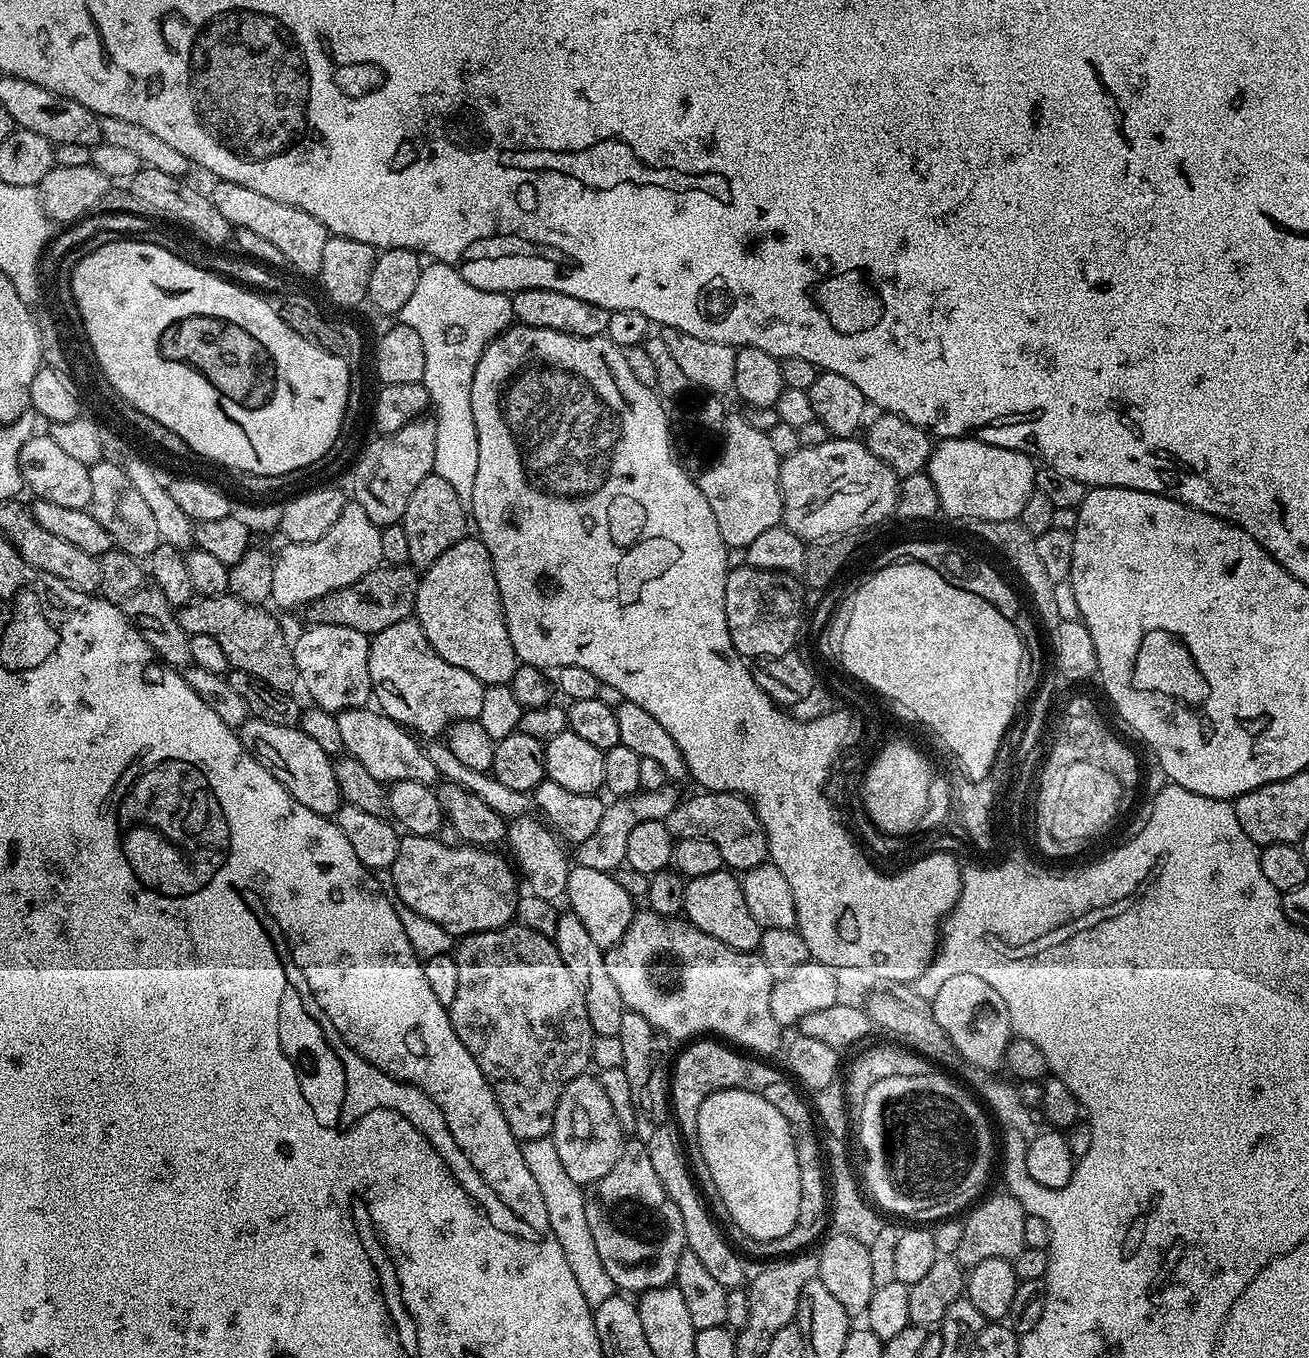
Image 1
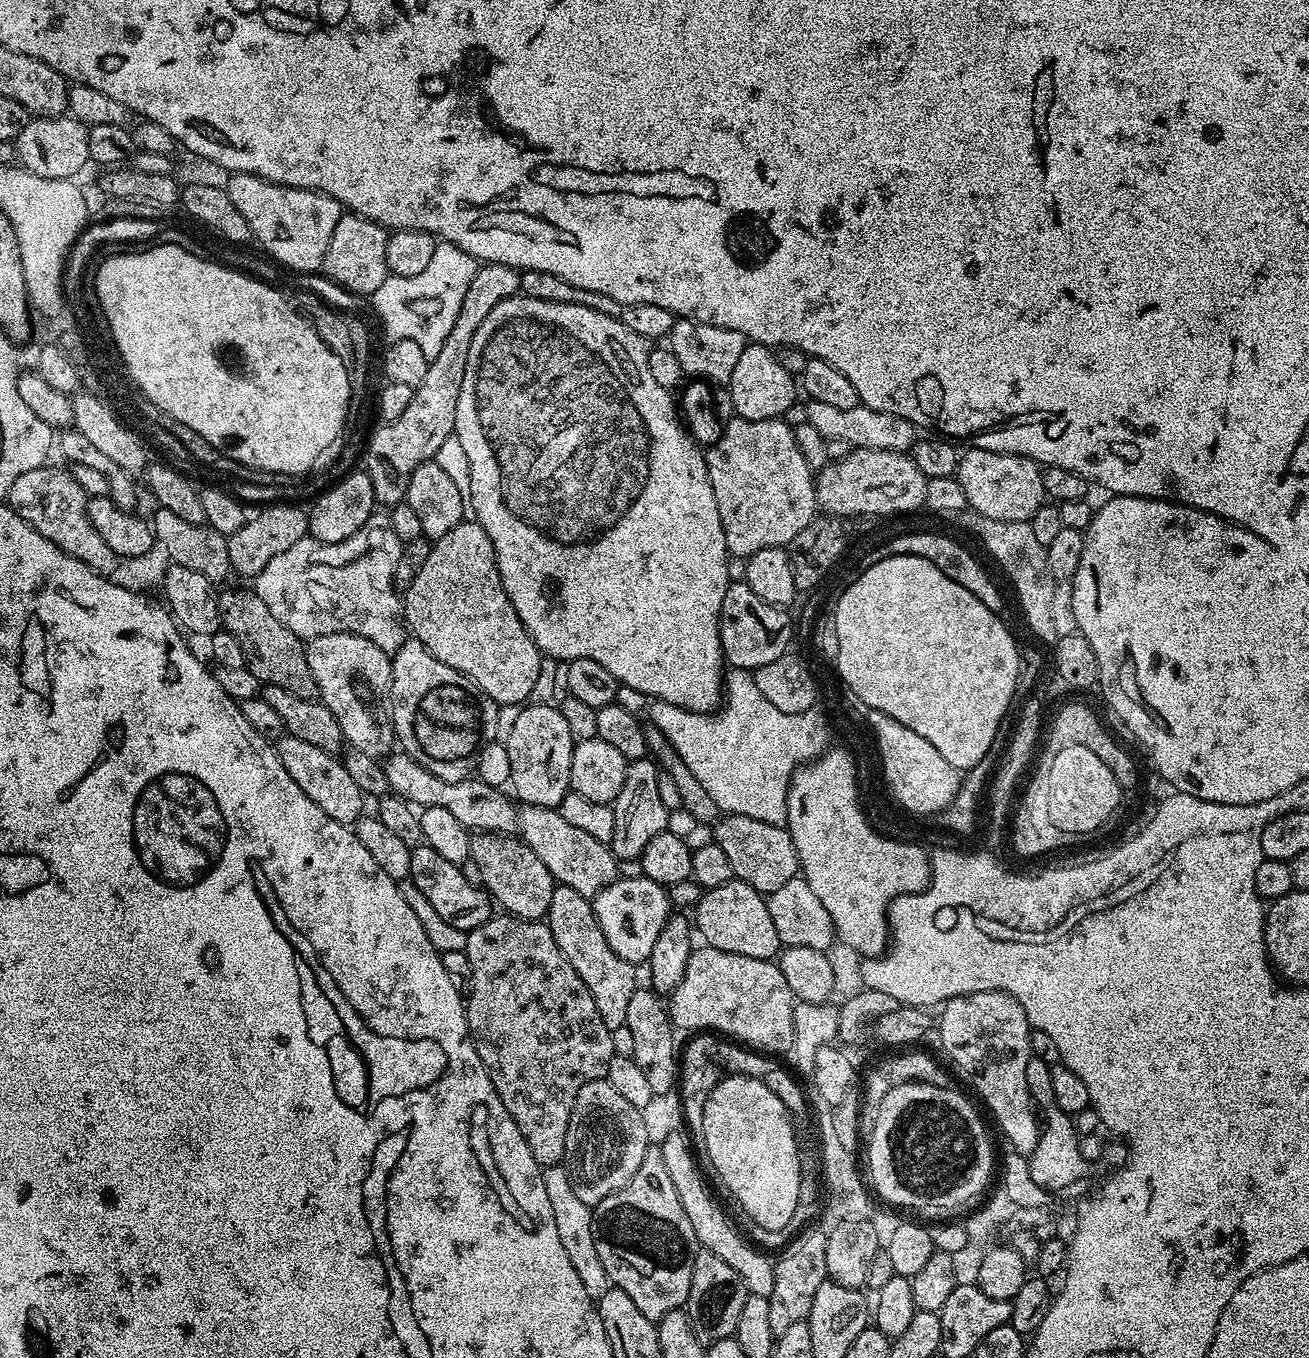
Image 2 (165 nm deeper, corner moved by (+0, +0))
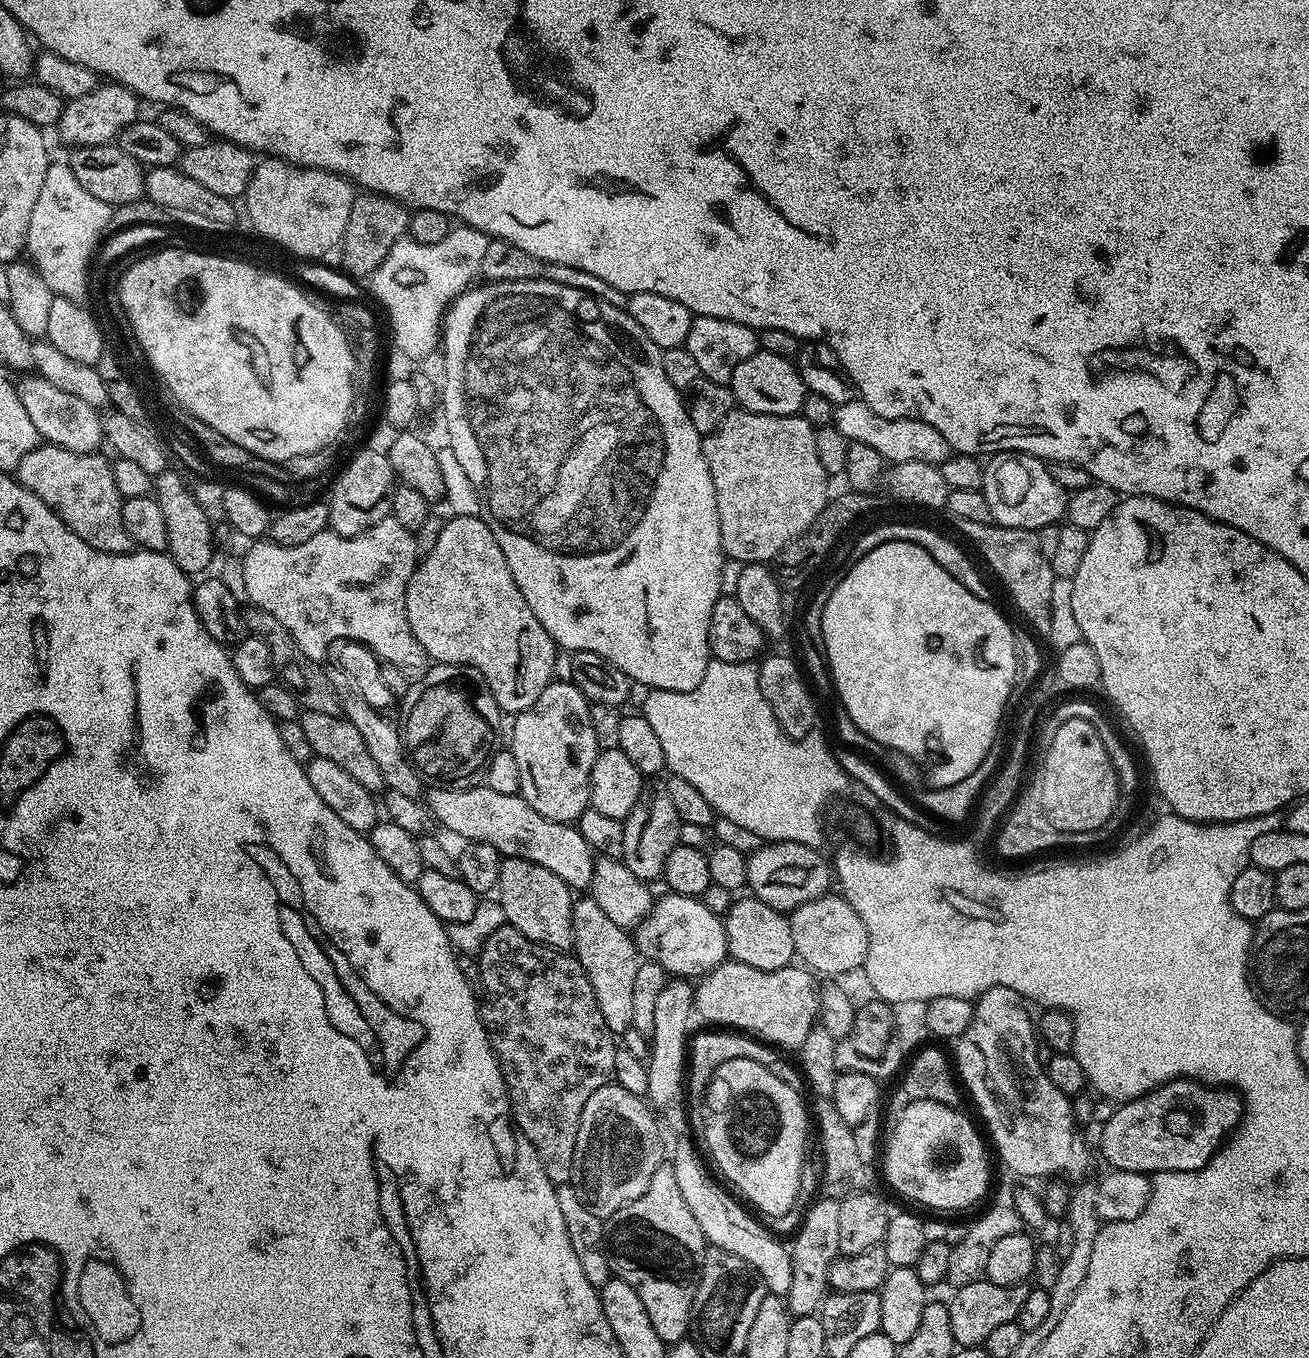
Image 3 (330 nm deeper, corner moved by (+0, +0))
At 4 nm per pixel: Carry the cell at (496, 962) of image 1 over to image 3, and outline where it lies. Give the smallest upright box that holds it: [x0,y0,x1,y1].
[478,924,618,1186]

